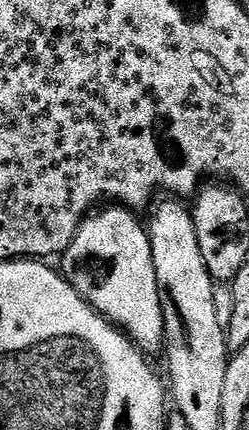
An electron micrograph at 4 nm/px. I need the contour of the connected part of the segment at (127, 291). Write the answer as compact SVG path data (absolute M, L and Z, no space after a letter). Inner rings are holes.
M108 205L95 213L89 214L84 224L78 229L70 249L62 256L63 274L91 307L103 315L109 323L115 323L129 339L145 353L161 350L164 347L164 310L158 293L158 277L154 273L154 257L148 233L143 222L135 219L129 208L119 205Z

